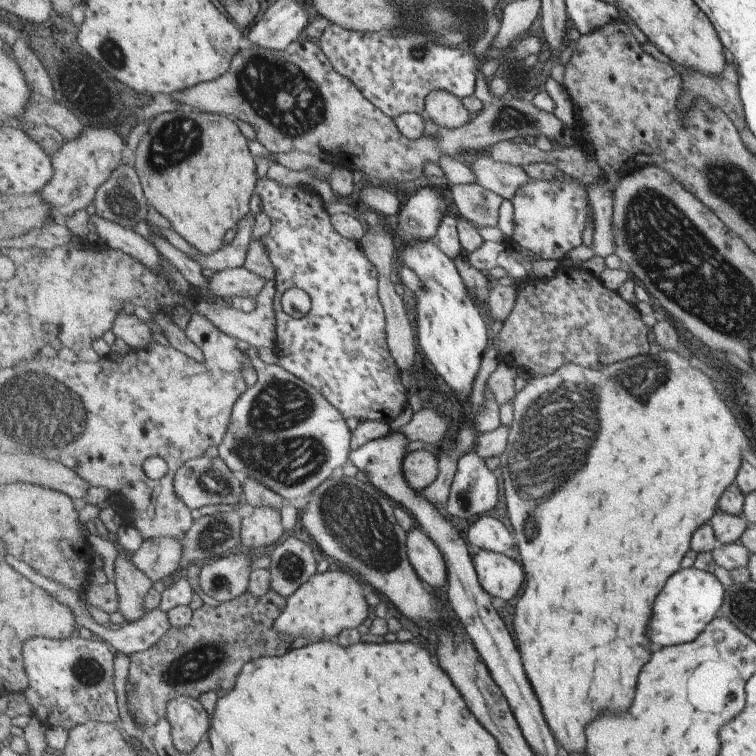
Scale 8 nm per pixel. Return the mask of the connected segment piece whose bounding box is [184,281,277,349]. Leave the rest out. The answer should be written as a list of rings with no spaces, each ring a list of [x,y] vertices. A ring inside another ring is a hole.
[[[269,281],[269,284],[265,284],[265,288],[260,297],[258,307],[255,312],[244,313],[232,306],[221,308],[221,306],[215,306],[211,302],[203,298],[194,298],[194,300],[187,300],[187,304],[184,305],[190,312],[203,314],[205,318],[209,318],[219,330],[223,330],[225,334],[236,338],[237,340],[243,340],[255,346],[255,348],[277,348],[277,316],[275,316],[275,296],[277,296],[277,286],[274,281]]]

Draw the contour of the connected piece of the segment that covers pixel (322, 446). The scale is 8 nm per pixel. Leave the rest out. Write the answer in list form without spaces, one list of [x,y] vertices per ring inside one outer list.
[[[251,354],[251,360],[259,372],[259,380],[235,404],[230,430],[219,448],[221,458],[243,479],[255,478],[283,498],[307,498],[331,478],[337,468],[345,466],[347,460],[350,460],[352,431],[345,422],[343,412],[339,412],[339,408],[335,408],[323,392],[291,374],[287,368],[263,362],[260,355]]]

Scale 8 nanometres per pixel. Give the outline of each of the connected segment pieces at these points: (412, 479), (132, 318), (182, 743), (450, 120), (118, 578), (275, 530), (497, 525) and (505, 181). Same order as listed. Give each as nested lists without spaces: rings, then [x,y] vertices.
[[[430,447],[413,451],[406,458],[407,482],[417,491],[429,488],[439,478],[439,459]]]
[[[124,311],[115,320],[113,330],[117,337],[135,350],[149,350],[149,346],[155,342],[151,338],[151,331],[153,330],[146,326],[141,318],[137,318],[134,313],[133,315],[125,314]]]
[[[183,695],[171,701],[166,718],[173,726],[173,740],[177,750],[191,753],[205,734],[212,730],[212,715],[199,698]]]
[[[447,90],[433,91],[427,96],[426,114],[439,127],[450,129],[461,128],[473,118],[462,98]]]
[[[119,550],[114,562],[115,581],[119,592],[119,611],[129,623],[143,618],[148,610],[145,600],[153,580],[141,572],[127,551]]]
[[[269,506],[253,508],[252,513],[242,519],[242,544],[248,548],[271,546],[283,532],[280,510]]]
[[[482,516],[472,522],[466,538],[471,545],[496,553],[507,552],[515,544],[513,532],[493,516]]]
[[[493,156],[480,157],[474,161],[472,168],[477,172],[475,176],[479,185],[510,201],[533,180],[521,166],[499,162]]]

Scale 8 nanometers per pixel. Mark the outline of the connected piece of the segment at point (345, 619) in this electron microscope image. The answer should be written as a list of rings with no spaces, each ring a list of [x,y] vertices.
[[[344,568],[327,569],[323,573],[317,573],[294,595],[288,597],[283,614],[275,620],[275,628],[289,636],[295,636],[295,638],[301,636],[313,643],[333,640],[347,628],[359,628],[369,616],[369,606],[363,596],[361,583],[361,579],[355,578],[353,571]]]

